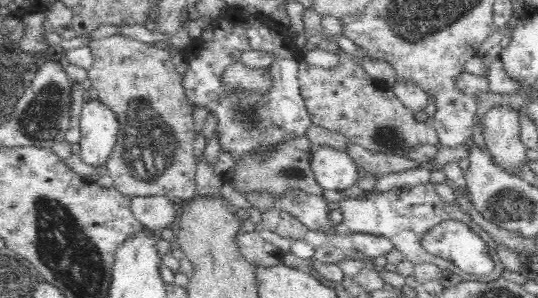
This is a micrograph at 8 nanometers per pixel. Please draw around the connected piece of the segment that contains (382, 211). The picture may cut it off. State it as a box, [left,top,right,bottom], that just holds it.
[326,183,504,281]

